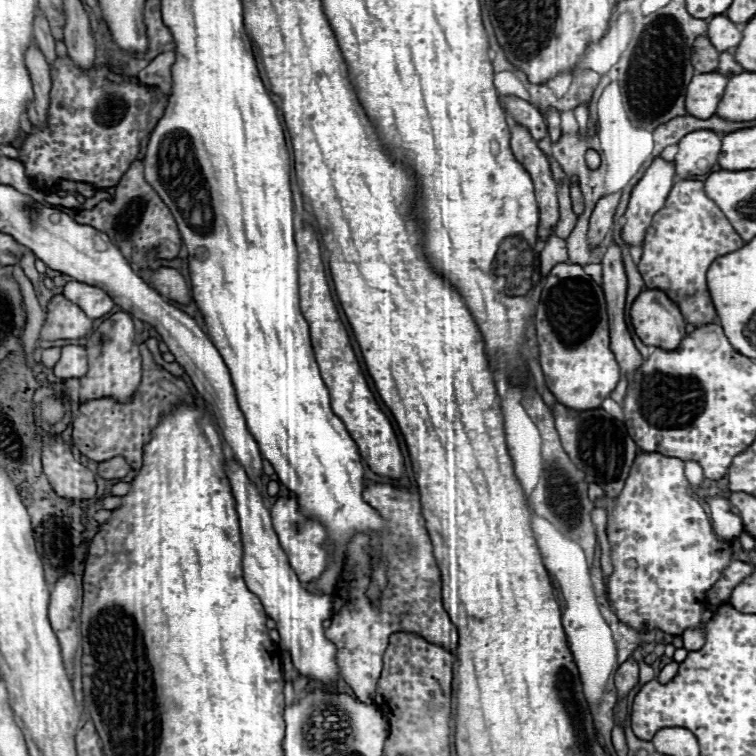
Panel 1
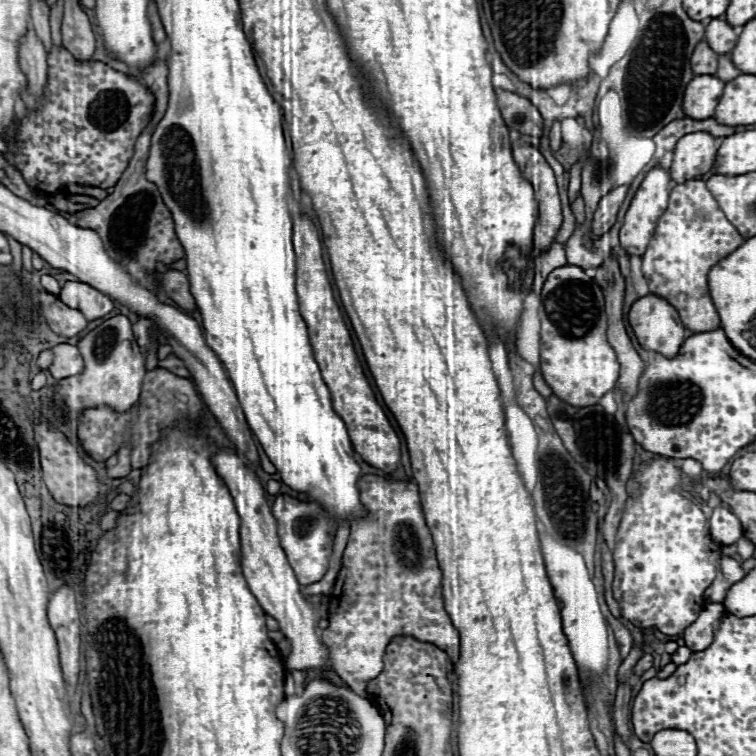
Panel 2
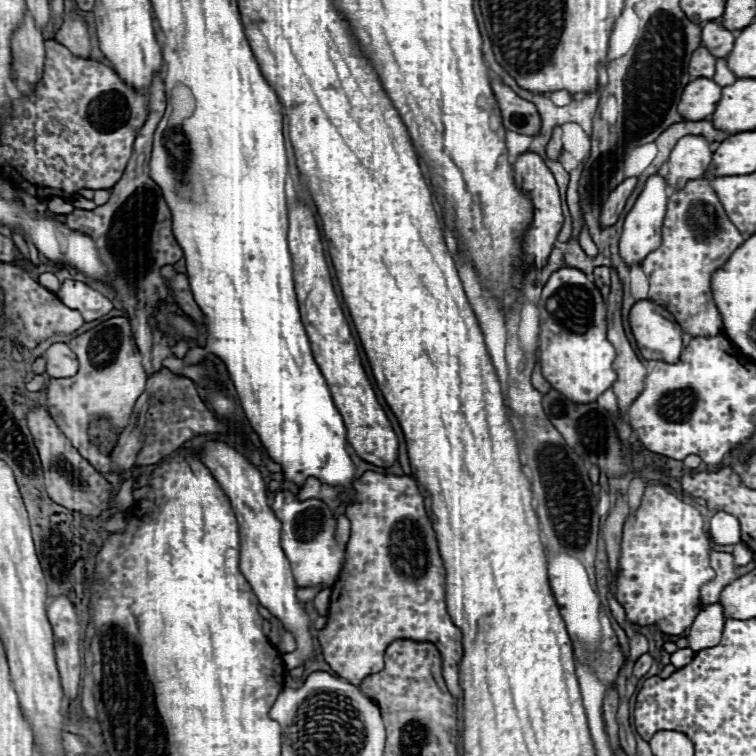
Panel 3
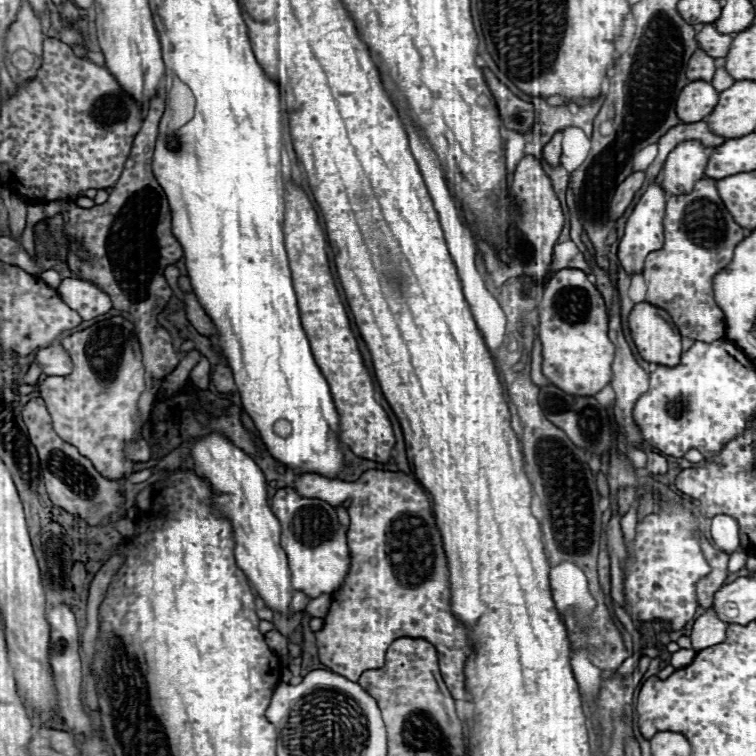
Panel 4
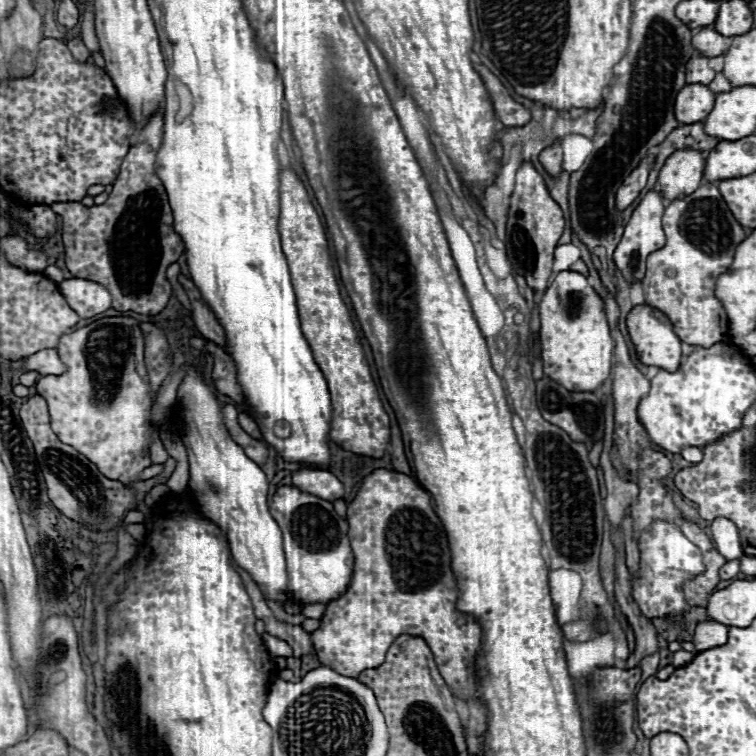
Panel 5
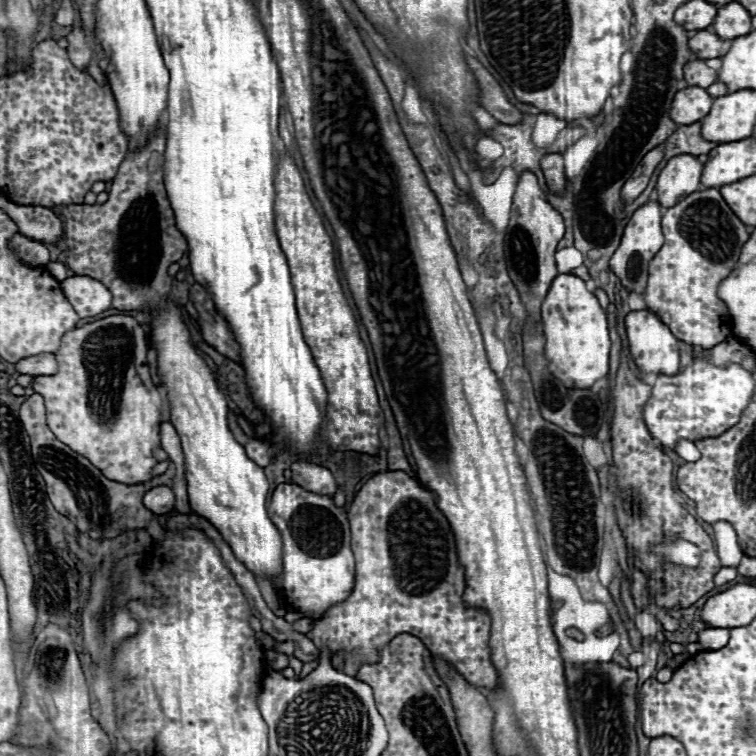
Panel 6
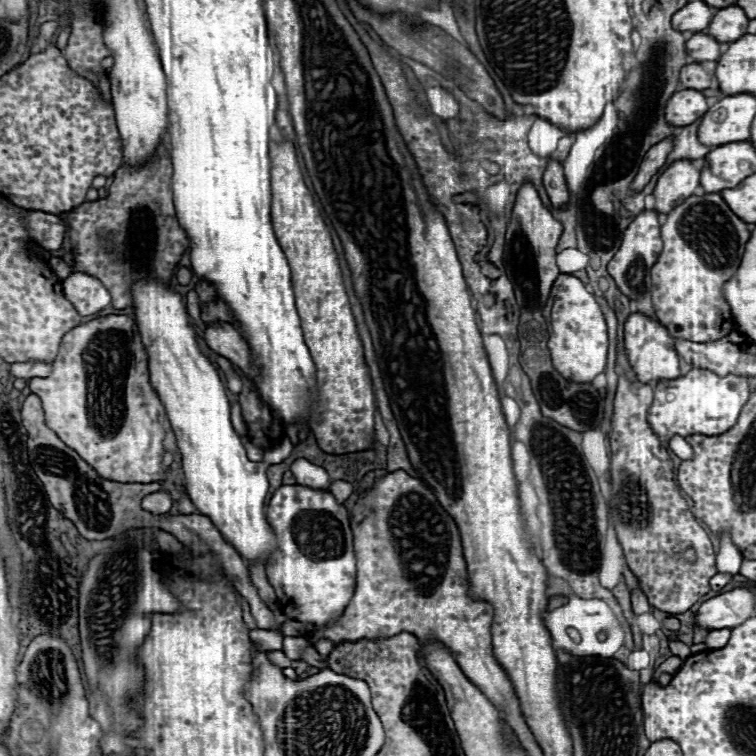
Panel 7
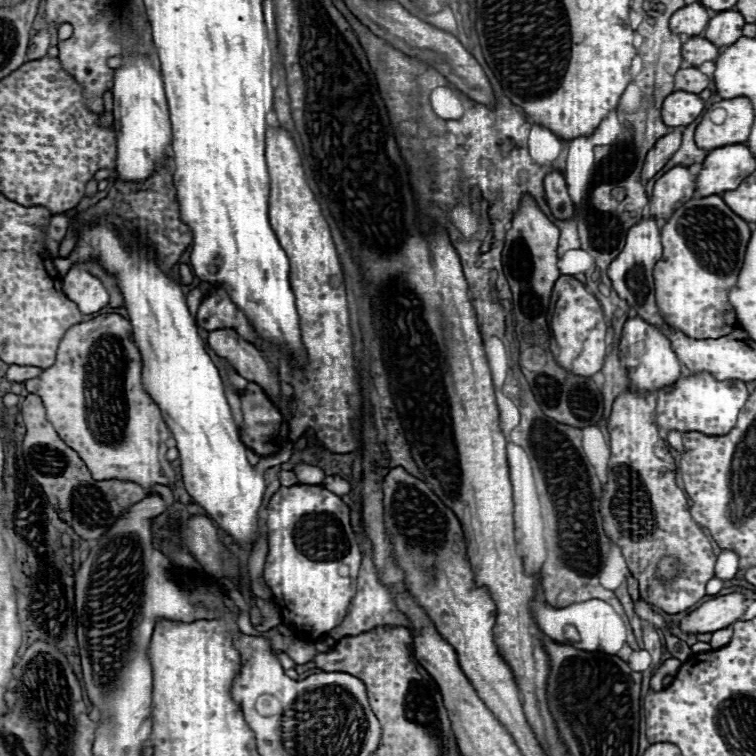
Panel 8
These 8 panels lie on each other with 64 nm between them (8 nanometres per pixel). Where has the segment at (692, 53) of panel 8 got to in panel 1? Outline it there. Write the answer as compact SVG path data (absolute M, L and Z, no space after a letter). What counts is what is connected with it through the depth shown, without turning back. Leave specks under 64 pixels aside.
M718 14L708 24L708 38L712 40L712 44L720 52L732 50L742 40L742 26L740 24L734 24L732 20L728 20L728 16Z

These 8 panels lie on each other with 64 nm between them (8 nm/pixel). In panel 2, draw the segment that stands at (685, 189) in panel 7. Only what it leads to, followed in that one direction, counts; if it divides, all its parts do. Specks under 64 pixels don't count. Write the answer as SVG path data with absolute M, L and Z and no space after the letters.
M692 132L678 140L674 148L674 162L670 176L676 184L694 180L710 172L718 152L718 138L708 132Z

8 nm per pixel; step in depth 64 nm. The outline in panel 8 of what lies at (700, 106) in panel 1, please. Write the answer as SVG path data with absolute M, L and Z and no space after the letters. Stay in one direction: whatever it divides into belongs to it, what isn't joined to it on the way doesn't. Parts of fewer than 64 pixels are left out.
M674 92L664 100L662 120L668 126L688 126L704 110L704 100L692 92Z

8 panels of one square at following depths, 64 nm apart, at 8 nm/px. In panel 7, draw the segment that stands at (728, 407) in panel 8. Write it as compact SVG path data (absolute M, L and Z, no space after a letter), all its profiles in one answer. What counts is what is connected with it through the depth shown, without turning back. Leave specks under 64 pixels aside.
M692 368L686 376L658 380L654 388L654 402L648 410L648 422L662 442L668 442L672 436L718 436L736 424L742 406L748 402L748 396L750 386L746 376L716 376L712 370Z

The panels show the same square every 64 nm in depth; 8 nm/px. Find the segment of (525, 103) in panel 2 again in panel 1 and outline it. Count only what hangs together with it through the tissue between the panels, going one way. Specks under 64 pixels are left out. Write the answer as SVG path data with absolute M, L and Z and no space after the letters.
M506 96L506 98L500 98L500 104L512 114L512 118L520 126L526 126L530 130L534 140L542 140L548 136L548 126L544 122L542 112L538 108L534 108L530 102L516 98L516 96Z

